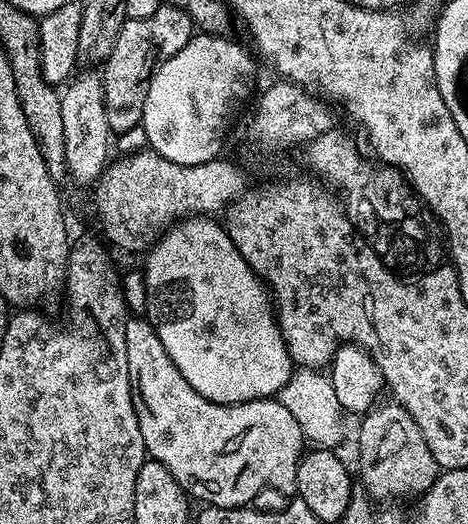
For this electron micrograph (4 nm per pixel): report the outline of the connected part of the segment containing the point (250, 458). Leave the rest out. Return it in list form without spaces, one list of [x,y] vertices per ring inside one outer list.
[[[145,318],[127,319],[124,347],[128,353],[128,378],[146,455],[149,459],[164,462],[172,478],[176,478],[195,501],[203,500],[201,503],[211,508],[240,508],[257,501],[254,499],[265,488],[290,493],[297,489],[296,470],[308,441],[302,435],[300,422],[292,416],[292,410],[280,406],[276,398],[243,404],[217,404],[196,394],[196,390],[188,386],[184,374],[176,370],[176,362],[168,358],[164,342],[160,342],[156,330]]]

